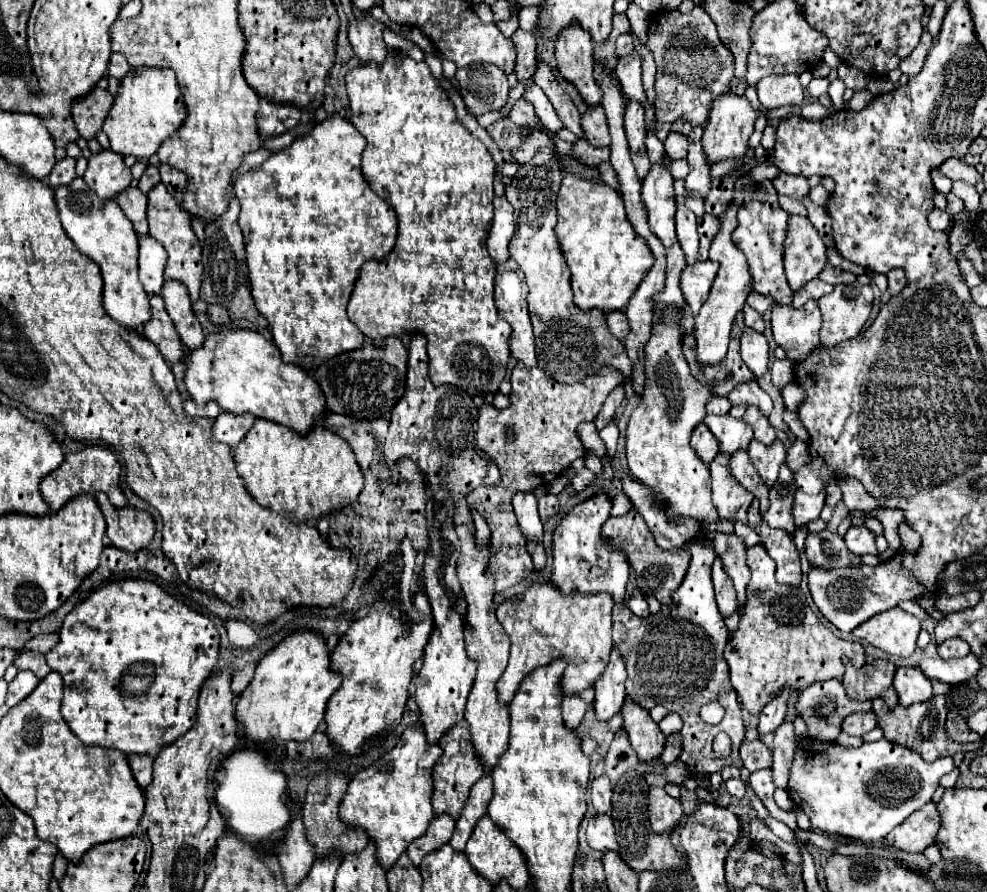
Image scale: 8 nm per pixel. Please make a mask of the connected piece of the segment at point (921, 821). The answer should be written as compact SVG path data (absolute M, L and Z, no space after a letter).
M928 802L922 810L916 810L900 828L894 828L886 836L886 844L904 852L924 852L930 844L936 842L940 828L940 814L934 802Z

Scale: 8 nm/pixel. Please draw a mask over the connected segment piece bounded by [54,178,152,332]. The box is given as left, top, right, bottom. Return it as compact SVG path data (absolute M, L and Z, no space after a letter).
M76 178L70 186L56 188L54 198L60 210L60 222L70 236L70 240L76 244L76 248L94 260L104 278L104 292L102 292L102 304L110 318L114 318L118 324L132 332L140 332L140 328L150 320L150 302L148 296L144 296L144 288L140 288L138 280L138 238L136 232L132 232L132 224L128 224L128 218L124 212L120 212L120 206L114 200L102 202L96 192L92 192L82 178Z

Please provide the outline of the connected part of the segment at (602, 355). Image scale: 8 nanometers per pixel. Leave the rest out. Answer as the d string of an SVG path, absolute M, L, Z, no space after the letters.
M550 148L542 150L538 156L534 156L526 166L522 166L514 180L506 186L506 198L514 208L514 222L516 222L516 232L508 244L510 256L518 262L520 270L524 272L526 284L530 288L528 294L528 310L530 310L530 320L534 326L534 336L536 336L536 356L538 356L538 366L548 372L548 376L556 378L558 382L564 384L574 384L578 380L584 380L586 376L596 374L602 366L614 366L620 370L626 378L630 378L630 358L622 346L620 340L616 340L606 326L606 316L602 312L580 312L572 300L572 288L570 288L570 270L566 262L562 260L562 252L558 248L558 240L554 236L554 226L556 226L556 192L562 180L562 170L560 164Z

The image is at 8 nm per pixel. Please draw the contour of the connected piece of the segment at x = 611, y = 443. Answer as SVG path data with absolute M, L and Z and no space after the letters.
M610 420L609 423L599 432L599 436L602 438L603 442L606 445L607 457L612 460L619 438L619 429L614 424L613 420Z

